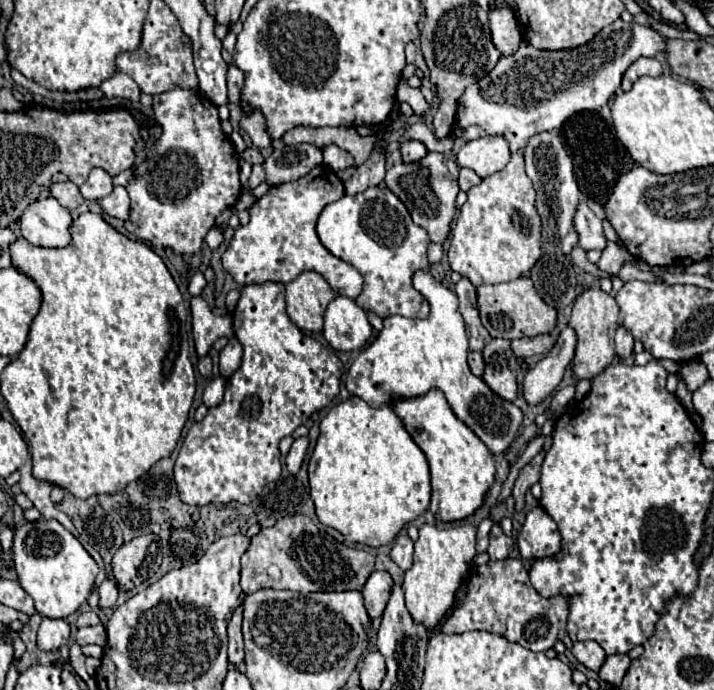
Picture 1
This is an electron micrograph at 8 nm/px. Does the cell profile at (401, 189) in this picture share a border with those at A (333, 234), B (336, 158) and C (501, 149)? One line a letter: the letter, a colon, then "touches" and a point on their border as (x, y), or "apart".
A: touches (409, 213)
B: apart
C: touches (456, 162)

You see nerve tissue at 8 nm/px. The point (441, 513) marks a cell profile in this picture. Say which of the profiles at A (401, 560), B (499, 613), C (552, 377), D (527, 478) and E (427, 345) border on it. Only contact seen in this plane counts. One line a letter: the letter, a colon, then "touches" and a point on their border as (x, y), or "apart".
A: apart
B: apart
C: apart
D: apart
E: touches (452, 413)

